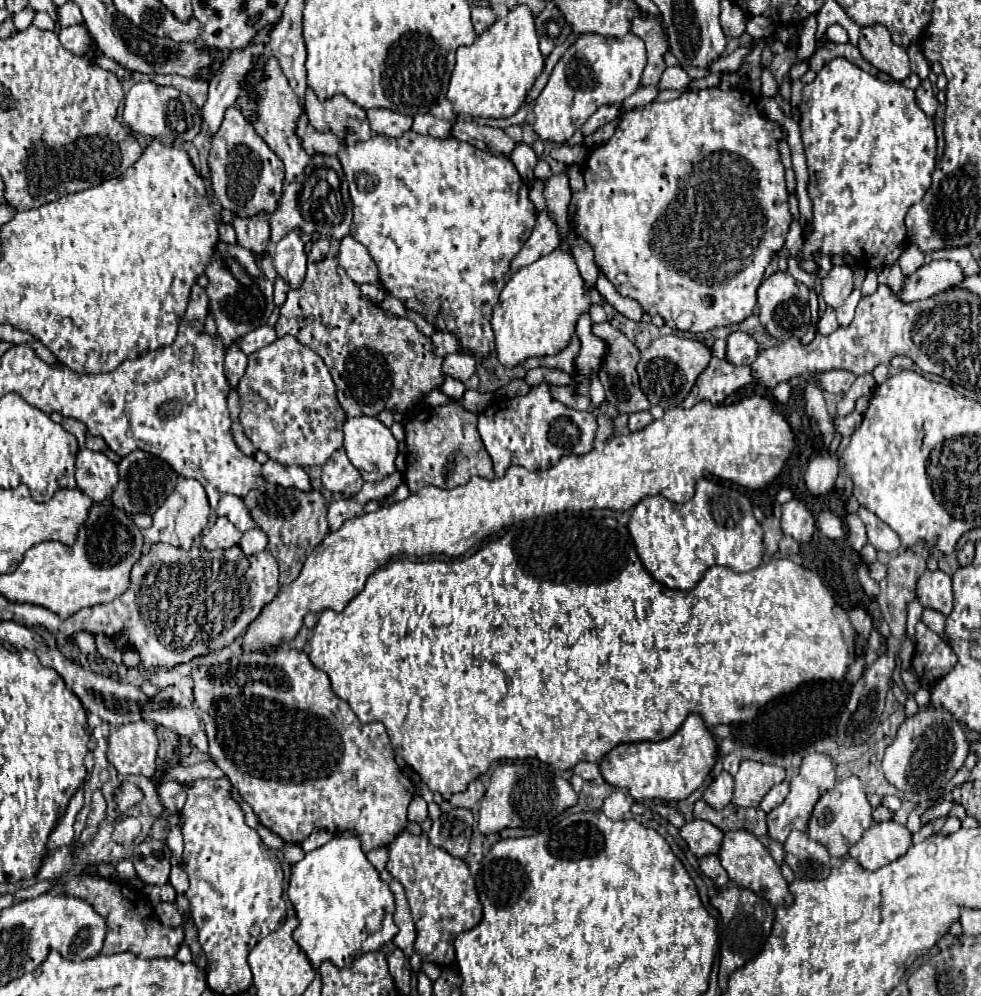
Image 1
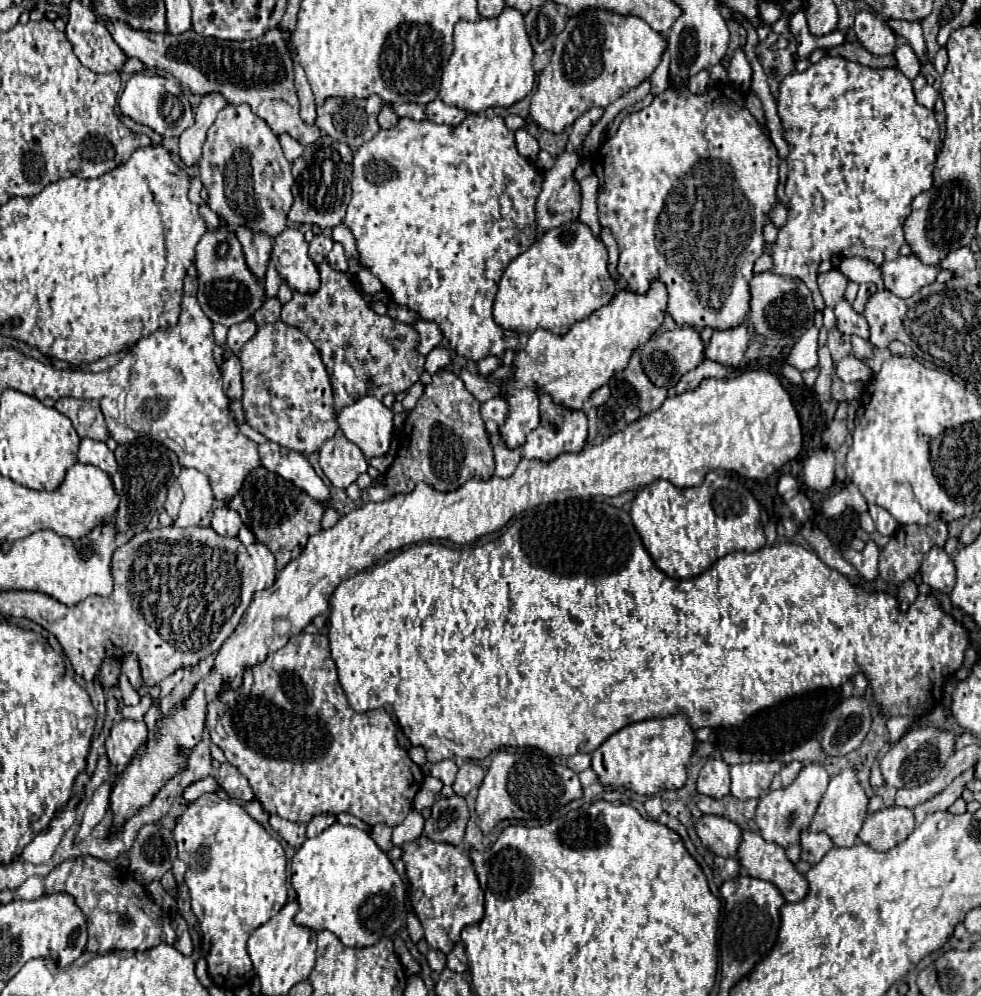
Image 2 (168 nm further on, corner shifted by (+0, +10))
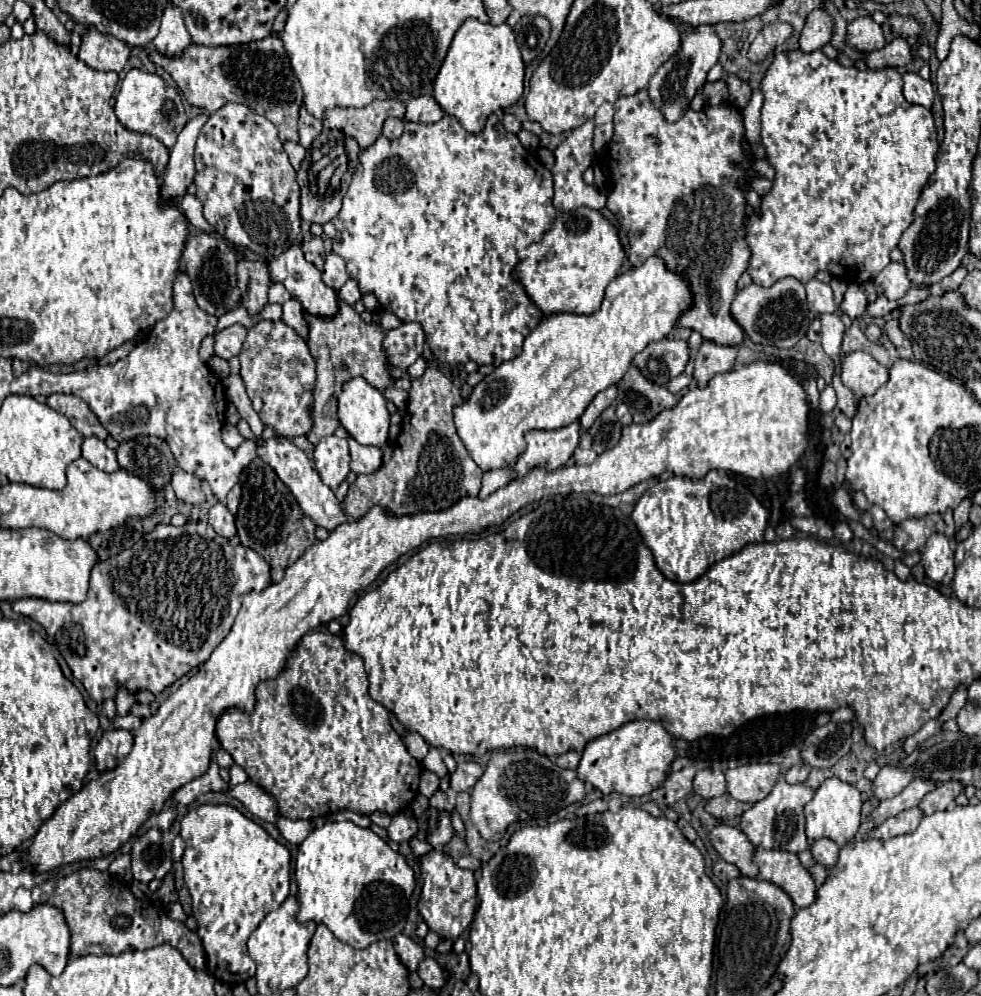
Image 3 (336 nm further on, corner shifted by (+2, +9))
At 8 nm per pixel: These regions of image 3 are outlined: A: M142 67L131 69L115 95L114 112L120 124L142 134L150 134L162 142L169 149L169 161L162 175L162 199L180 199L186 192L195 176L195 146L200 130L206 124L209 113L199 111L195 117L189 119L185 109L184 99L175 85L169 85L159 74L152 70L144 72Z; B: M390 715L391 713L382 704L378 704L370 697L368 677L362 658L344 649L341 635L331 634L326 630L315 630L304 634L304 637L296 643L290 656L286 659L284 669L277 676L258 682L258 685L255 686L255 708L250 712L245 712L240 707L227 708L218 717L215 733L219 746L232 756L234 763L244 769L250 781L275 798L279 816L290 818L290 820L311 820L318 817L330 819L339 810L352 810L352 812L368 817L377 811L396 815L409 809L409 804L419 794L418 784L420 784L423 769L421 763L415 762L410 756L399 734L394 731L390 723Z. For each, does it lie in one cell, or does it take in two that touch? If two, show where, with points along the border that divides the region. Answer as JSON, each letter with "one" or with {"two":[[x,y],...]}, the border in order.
{"A":{"two":[[189,119],[177,134],[173,146],[169,149]]},"B":"one"}

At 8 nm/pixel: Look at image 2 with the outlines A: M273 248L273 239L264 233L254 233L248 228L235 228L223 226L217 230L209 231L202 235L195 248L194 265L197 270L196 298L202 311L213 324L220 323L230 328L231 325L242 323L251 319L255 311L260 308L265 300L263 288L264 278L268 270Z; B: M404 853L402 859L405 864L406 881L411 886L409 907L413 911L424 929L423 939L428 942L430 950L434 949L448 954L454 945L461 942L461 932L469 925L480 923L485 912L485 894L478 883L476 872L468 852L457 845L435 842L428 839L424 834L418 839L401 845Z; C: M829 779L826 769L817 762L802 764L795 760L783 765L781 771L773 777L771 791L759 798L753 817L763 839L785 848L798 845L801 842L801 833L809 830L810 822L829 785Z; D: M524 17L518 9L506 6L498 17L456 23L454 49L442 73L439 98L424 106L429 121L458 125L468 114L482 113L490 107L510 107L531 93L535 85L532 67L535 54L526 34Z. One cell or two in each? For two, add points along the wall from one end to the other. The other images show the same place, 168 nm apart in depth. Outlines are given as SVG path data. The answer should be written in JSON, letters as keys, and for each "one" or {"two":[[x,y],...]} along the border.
{"A":{"two":[[233,229],[243,253],[244,264],[262,284]]},"B":"one","C":{"two":[[805,764],[791,783],[783,788],[771,790]]},"D":{"two":[[439,99],[454,106],[469,113]]}}

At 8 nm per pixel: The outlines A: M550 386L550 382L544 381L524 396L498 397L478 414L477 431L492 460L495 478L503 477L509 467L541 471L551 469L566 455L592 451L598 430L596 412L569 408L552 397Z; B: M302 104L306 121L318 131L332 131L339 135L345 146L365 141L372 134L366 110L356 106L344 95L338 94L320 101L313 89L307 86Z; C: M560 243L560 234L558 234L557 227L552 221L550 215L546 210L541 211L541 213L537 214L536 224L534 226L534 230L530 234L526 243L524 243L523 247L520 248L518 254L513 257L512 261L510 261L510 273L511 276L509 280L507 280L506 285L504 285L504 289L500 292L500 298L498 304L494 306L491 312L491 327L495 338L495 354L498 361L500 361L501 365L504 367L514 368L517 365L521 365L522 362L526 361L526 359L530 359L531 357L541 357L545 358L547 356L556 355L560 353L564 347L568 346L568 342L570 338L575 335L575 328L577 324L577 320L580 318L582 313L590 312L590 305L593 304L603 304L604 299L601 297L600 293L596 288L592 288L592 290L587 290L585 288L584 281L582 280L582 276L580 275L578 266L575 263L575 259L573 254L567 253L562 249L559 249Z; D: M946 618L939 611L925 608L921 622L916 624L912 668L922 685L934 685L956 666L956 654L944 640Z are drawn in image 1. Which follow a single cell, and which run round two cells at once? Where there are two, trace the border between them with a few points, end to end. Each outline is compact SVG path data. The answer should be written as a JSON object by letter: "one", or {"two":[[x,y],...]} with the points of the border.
{"A":"one","B":"one","C":{"two":[[558,248],[540,256],[530,264],[521,266],[511,274]]},"D":{"two":[[921,622],[931,630],[934,630],[943,639]]}}

